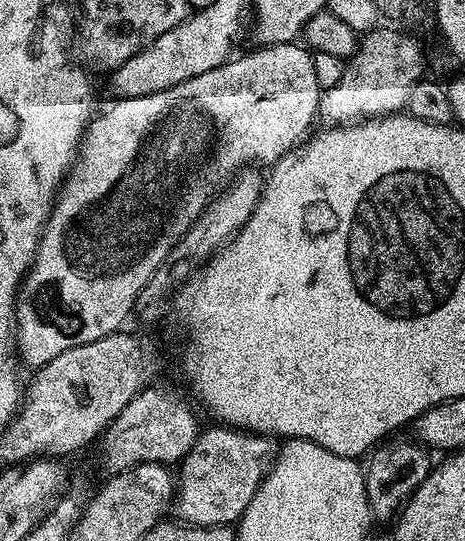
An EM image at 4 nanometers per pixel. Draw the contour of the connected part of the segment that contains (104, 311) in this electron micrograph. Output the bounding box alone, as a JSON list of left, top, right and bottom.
[16,42,320,368]

